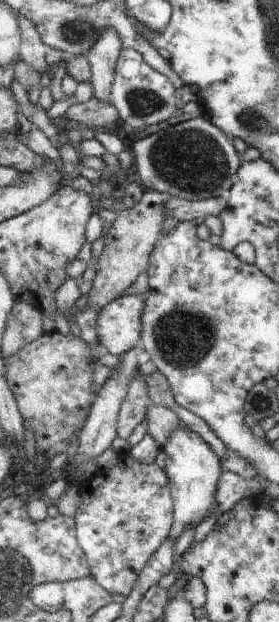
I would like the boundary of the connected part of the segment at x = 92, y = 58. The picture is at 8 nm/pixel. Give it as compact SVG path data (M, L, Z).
M107 28L99 40L83 56L91 66L91 80L95 97L101 102L111 102L111 92L117 74L117 63L121 56L121 36L115 28Z

